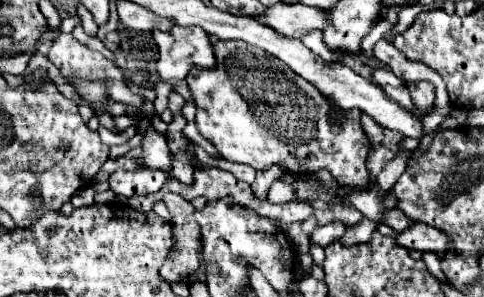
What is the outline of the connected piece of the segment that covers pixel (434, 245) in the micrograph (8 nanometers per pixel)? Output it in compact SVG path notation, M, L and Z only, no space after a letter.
M413 223L405 231L397 233L395 241L407 249L435 251L439 257L443 257L443 251L447 251L447 237L443 237L439 229L433 229L425 223Z

